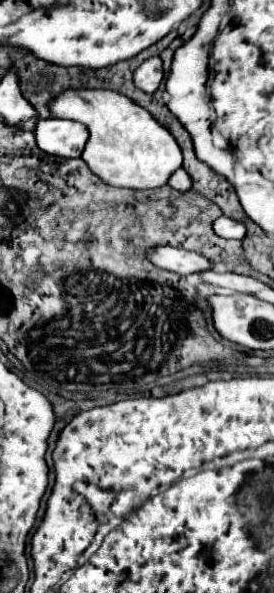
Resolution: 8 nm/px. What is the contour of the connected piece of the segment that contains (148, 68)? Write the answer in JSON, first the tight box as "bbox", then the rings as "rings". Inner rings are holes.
{"bbox":[135,57,163,93],"rings":[[[151,57],[143,61],[137,71],[135,71],[135,85],[145,91],[145,93],[155,93],[161,85],[163,79],[163,69],[161,69],[161,57]]]}

